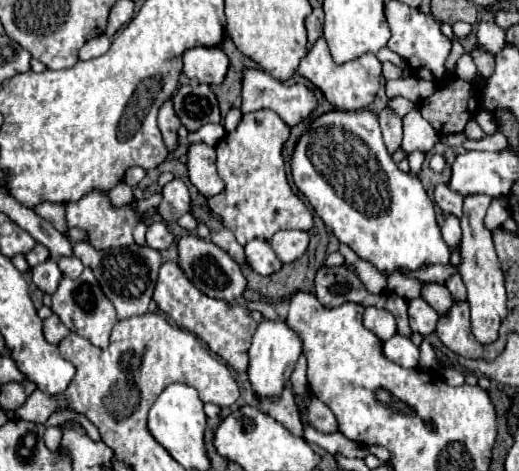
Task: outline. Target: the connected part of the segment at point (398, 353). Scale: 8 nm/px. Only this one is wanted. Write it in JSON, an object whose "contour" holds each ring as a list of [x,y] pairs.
{"contour":[[[394,335],[390,341],[384,341],[384,355],[398,363],[400,367],[416,367],[418,365],[418,357],[420,357],[420,351],[418,347],[408,339],[408,337],[402,337],[402,335]]]}

